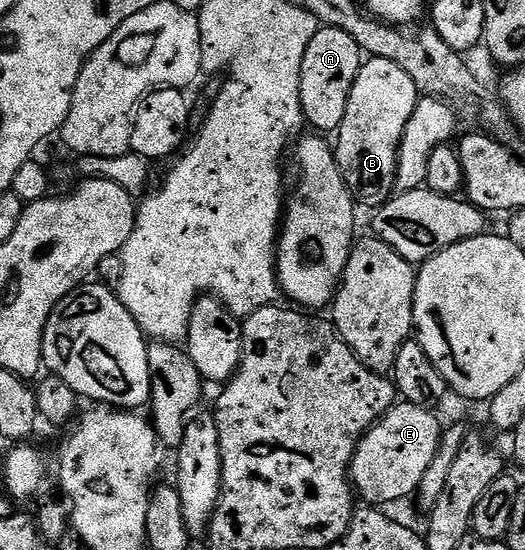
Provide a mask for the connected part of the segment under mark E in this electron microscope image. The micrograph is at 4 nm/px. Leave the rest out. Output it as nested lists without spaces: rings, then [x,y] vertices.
[[[401,401],[361,436],[361,443],[349,466],[349,478],[356,494],[360,498],[362,495],[366,504],[385,505],[381,503],[393,503],[408,495],[410,498],[416,492],[441,440],[443,423],[433,414],[430,408]]]

